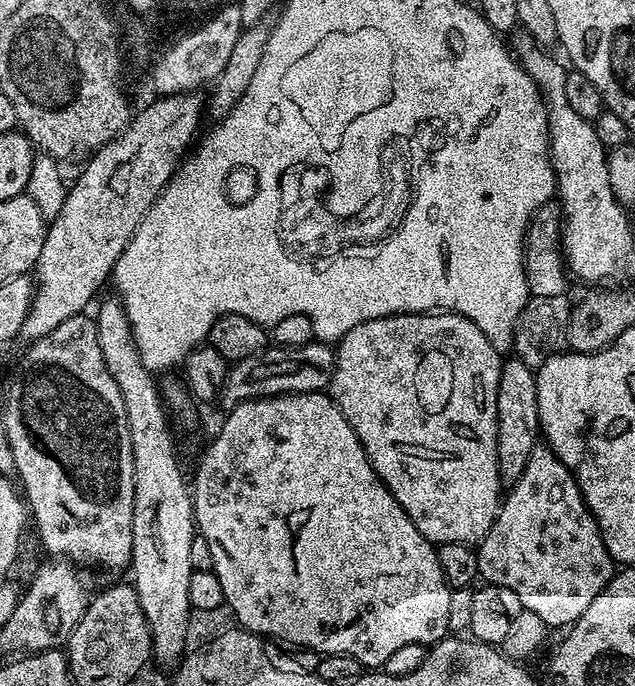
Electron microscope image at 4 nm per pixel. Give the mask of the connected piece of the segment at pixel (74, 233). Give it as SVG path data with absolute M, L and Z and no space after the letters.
M175 92L173 96L160 96L153 104L146 105L141 112L139 109L116 139L102 145L87 157L88 165L81 170L80 177L73 184L71 181L64 194L62 210L58 210L58 214L51 217L44 233L42 254L38 254L34 269L32 305L20 331L20 336L26 338L25 341L42 338L50 334L50 330L62 326L62 322L81 315L87 309L84 307L99 294L100 287L109 283L112 267L116 265L122 250L126 250L130 238L138 230L138 222L142 222L146 210L154 206L164 187L172 181L178 165L185 159L190 145L197 139L200 112L202 116L205 108L205 97L200 97L196 92Z

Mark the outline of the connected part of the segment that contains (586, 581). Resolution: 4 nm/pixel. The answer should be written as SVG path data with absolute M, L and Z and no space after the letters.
M537 446L530 454L530 462L526 462L526 470L522 470L522 478L515 480L510 485L512 492L503 497L500 513L496 515L496 520L490 526L490 530L484 535L483 540L480 541L476 548L476 557L478 558L478 570L480 571L479 579L484 584L497 584L506 590L518 594L518 602L521 609L525 612L533 612L538 614L538 618L542 618L542 622L548 624L549 629L561 630L567 629L569 626L575 624L578 618L582 618L582 614L586 614L586 606L590 606L590 602L594 602L594 598L598 598L598 594L602 594L602 590L611 582L614 575L614 561L612 555L606 550L606 542L604 541L604 534L600 531L596 515L588 509L588 502L582 498L580 493L580 483L576 481L576 476L573 474L571 468L564 465L564 461L560 460L556 453L547 446Z

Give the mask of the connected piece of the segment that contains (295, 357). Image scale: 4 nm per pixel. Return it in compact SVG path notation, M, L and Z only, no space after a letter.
M311 340L306 346L282 348L269 346L250 358L235 361L229 367L220 388L219 403L235 406L247 400L265 400L267 396L286 396L294 392L324 392L332 383L336 350L331 343Z

